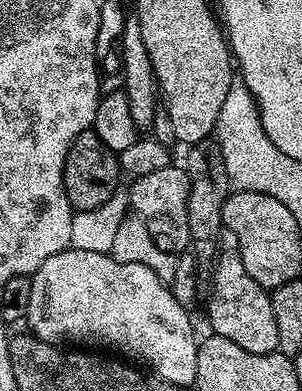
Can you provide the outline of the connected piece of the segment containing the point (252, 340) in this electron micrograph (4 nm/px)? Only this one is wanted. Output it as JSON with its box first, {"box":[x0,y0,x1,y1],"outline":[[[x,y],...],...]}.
{"box":[207,229,278,354],"outline":[[[223,229],[219,237],[219,256],[215,259],[215,269],[209,279],[211,285],[211,299],[207,302],[207,318],[211,321],[211,330],[220,334],[225,340],[233,340],[237,348],[245,348],[245,352],[257,352],[258,354],[273,354],[278,351],[277,323],[273,320],[273,308],[271,307],[271,295],[245,272],[245,264],[241,264],[241,252],[237,244],[237,236],[228,229]]]}

